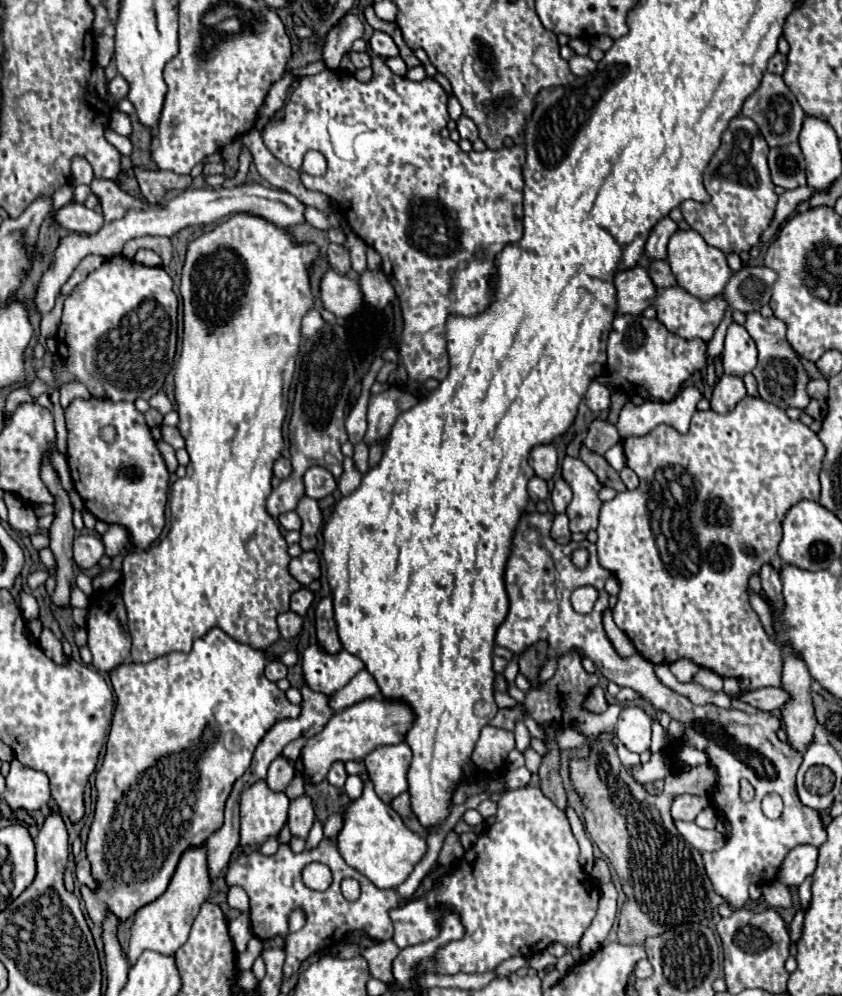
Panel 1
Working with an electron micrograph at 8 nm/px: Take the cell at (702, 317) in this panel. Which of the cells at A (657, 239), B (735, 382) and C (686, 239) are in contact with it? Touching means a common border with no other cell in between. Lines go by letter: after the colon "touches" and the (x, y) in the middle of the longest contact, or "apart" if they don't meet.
A: apart
B: apart
C: touches (695, 296)

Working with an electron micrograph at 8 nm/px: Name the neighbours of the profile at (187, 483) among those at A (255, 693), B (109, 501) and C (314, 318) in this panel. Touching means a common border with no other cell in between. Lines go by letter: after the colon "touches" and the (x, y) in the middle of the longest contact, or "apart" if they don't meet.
A: touches (198, 638)
B: touches (149, 547)
C: touches (301, 321)

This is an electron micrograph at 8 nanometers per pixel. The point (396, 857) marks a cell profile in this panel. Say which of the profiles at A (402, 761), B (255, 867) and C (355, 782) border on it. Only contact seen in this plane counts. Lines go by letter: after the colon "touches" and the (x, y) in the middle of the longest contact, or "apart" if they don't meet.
A: touches (372, 784)
B: touches (358, 870)
C: touches (362, 782)

